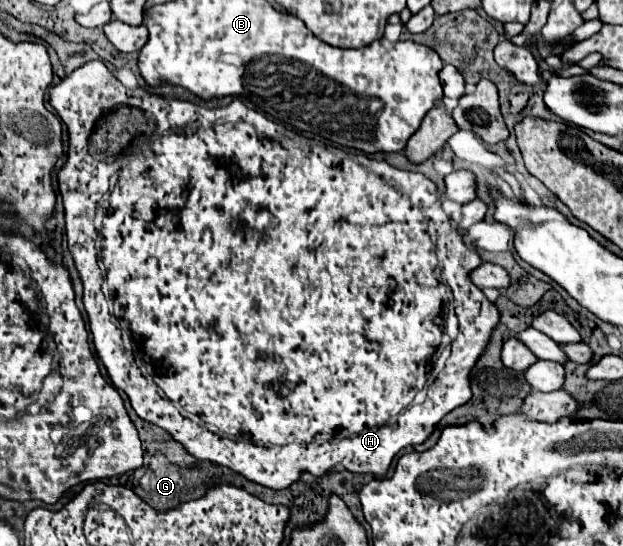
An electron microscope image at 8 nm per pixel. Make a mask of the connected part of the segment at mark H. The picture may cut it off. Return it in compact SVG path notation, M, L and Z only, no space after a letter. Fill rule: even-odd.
M92 60L80 66L60 84L56 84L50 90L50 104L56 108L70 134L68 160L58 172L58 184L60 190L66 190L62 192L62 200L66 212L68 248L84 284L84 308L88 312L96 354L106 366L112 384L126 392L136 414L142 420L170 432L174 440L178 440L192 456L226 466L246 476L248 480L274 490L288 488L300 478L302 472L322 476L336 464L344 464L344 468L350 472L382 476L386 474L398 450L422 444L450 410L470 400L470 368L476 364L484 346L488 344L490 332L496 326L500 312L482 294L482 290L470 282L470 270L480 266L482 260L478 256L476 262L476 252L468 250L462 242L462 234L452 228L450 218L440 208L436 184L430 182L424 174L396 169L388 166L384 160L374 160L362 153L348 154L340 148L312 144L308 138L300 138L296 132L290 132L280 124L264 118L260 110L246 106L240 99L234 99L226 108L210 110L178 98L166 100L142 88L128 90L104 66L102 60ZM100 204L106 212L106 218L102 220L102 248L96 250L98 230L94 226L94 216ZM426 216L430 224L434 224L434 230L429 226ZM442 280L454 296L454 310L460 320L460 332L454 340L454 348L446 360L444 370L428 384L426 398L420 404L414 404L416 394L426 386L430 366L434 364L434 354L448 340L444 336L446 320L442 312ZM108 296L112 296L112 308L118 304L118 314L112 312ZM111 318L120 320L118 327ZM118 328L128 340L130 352L124 348ZM140 368L150 368L150 376L154 376L158 384L154 384L154 380L146 380ZM226 416L236 416L236 422L228 422Z

